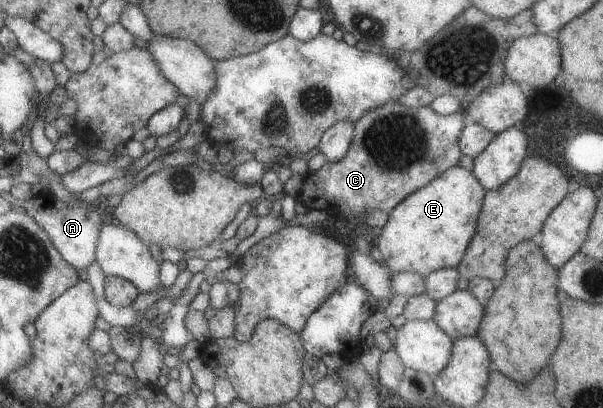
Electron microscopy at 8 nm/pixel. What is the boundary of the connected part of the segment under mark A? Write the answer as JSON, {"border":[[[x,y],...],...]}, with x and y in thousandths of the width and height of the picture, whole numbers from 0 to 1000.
{"border":[[[65,471],[51,485],[35,495],[40,515],[61,549],[75,561],[91,608],[101,620],[104,637],[141,669],[146,652],[159,642],[159,608],[166,586],[166,569],[172,551],[164,520],[151,515],[151,498],[133,488],[133,475],[113,498],[95,488],[85,471]]]}

